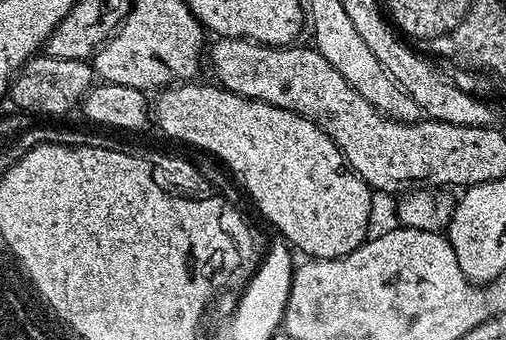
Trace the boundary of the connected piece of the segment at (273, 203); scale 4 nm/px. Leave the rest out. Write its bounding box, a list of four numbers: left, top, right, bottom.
[156,80,372,259]

